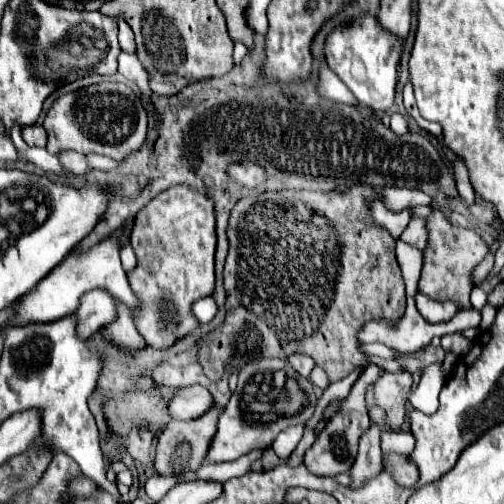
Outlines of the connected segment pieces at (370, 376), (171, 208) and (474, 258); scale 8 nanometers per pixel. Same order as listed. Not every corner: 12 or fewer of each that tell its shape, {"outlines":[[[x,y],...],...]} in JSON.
{"outlines":[[[369,365],[303,463],[311,473],[347,473],[369,429],[365,389],[383,375]],[[169,187],[137,215],[137,331],[167,349],[215,289],[213,201]],[[439,207],[425,217],[421,293],[471,309],[471,269],[489,253]]]}

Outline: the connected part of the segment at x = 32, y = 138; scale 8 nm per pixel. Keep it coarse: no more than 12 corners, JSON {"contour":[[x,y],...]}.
{"contour":[[41,125],[21,129],[29,147],[45,147],[47,135]]}

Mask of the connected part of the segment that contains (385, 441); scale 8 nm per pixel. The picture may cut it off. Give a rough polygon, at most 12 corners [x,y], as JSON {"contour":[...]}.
{"contour":[[383,429],[381,449],[411,453],[415,437],[405,429]]}

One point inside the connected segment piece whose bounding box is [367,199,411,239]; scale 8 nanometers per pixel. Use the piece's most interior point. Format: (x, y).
(394, 222)

